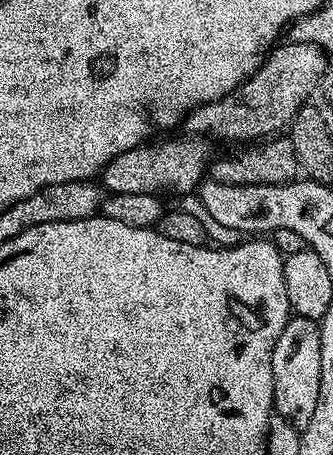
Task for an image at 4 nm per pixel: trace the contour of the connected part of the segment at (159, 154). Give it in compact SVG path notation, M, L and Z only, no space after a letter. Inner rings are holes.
M203 136L182 137L175 138L172 142L156 141L154 144L144 144L117 155L103 169L102 189L110 195L129 192L158 195L159 190L172 190L173 193L179 194L178 196L187 196L198 191L208 173L209 159L212 157L211 150L207 147L208 139Z

